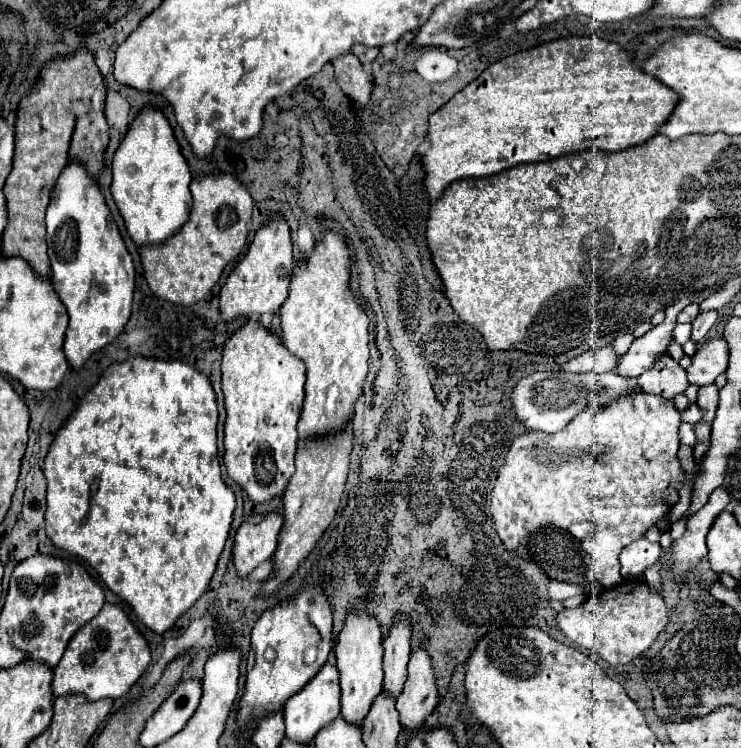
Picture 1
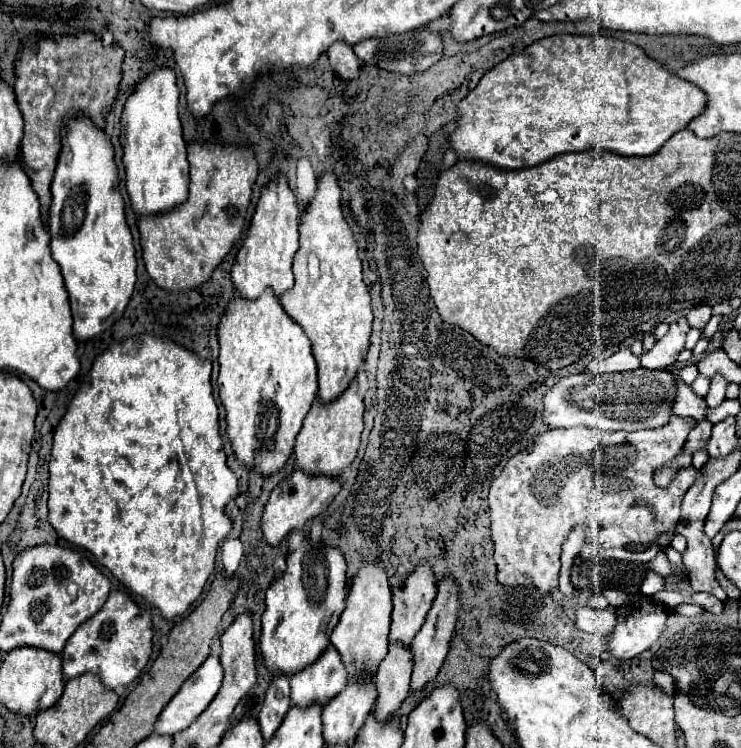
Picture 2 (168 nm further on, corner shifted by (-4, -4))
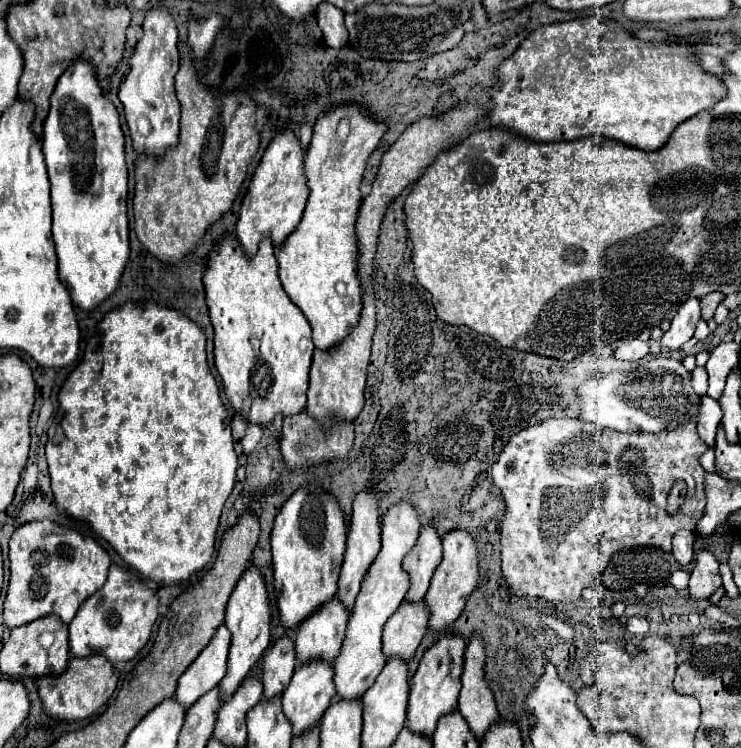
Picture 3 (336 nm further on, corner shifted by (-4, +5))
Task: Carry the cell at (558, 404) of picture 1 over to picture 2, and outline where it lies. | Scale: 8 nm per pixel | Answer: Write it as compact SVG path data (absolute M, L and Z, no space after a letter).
M634 369L632 373L616 375L594 375L580 373L562 377L544 395L544 421L550 427L578 427L606 429L606 431L638 431L666 425L674 415L674 377L664 369L648 371Z

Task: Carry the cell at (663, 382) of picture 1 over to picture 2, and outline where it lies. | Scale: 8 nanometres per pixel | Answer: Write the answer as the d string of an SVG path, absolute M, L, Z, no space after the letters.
M676 377L676 401L674 401L674 415L680 417L692 417L694 421L704 421L706 419L706 401L698 397L690 385L686 385L682 379Z

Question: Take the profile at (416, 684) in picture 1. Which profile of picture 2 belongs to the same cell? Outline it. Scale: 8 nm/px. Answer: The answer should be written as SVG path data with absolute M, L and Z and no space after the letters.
M446 575L442 577L440 585L438 585L438 595L434 599L432 609L428 611L428 617L422 625L422 629L416 633L410 649L414 653L414 671L412 671L412 689L414 691L422 691L424 685L428 681L432 681L436 677L436 673L440 671L448 649L450 649L450 639L454 635L454 625L458 619L458 611L460 611L460 593L458 593L458 583L454 581L454 577Z

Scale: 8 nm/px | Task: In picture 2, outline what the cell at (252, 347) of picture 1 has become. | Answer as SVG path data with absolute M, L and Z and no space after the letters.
M266 289L258 299L250 301L240 295L230 299L224 315L218 323L218 343L220 343L220 399L226 407L228 437L232 441L238 461L260 475L272 475L282 469L294 451L296 435L302 427L306 413L318 393L316 361L312 355L310 339L304 329L294 323L282 309L278 297L272 289Z

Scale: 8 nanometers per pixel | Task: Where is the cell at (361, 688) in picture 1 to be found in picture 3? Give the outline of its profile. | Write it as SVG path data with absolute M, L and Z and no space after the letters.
M360 492L354 500L354 514L352 514L352 526L348 530L348 542L346 542L346 554L344 564L338 580L338 600L344 604L348 612L354 610L356 596L362 588L362 580L372 566L374 558L380 552L380 522L378 522L378 510L376 510L376 496L370 492Z

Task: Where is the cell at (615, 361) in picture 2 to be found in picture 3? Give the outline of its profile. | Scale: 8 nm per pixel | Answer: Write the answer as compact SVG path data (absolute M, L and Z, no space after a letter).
M638 338L624 342L614 352L614 358L618 358L618 360L642 360L646 356L648 356L648 342L642 342Z

